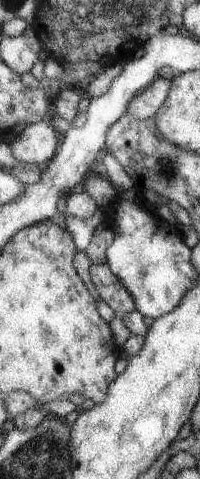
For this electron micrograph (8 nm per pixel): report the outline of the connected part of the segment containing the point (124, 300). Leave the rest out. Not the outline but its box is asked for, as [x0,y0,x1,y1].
[89,263,136,347]

